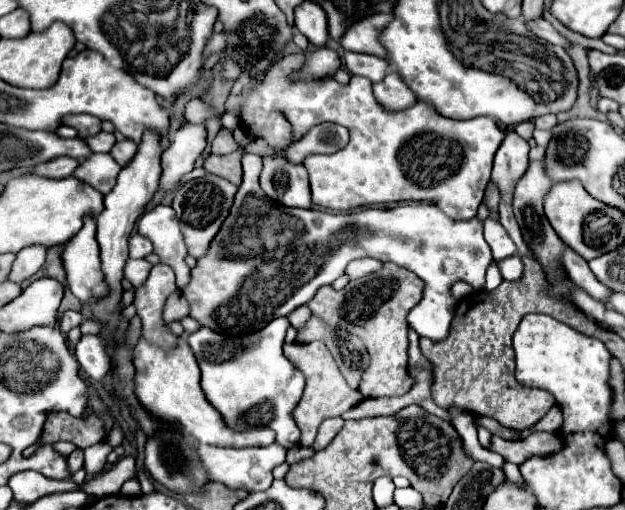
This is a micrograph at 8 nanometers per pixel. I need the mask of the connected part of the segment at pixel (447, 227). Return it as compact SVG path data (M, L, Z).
M244 154L242 156L242 170L244 170L244 176L242 176L242 184L234 196L234 204L230 208L230 214L228 218L224 220L218 236L214 236L214 240L210 242L210 248L206 252L206 256L198 258L196 266L192 268L192 274L190 274L190 282L188 286L182 290L182 296L188 300L190 304L190 316L194 320L200 322L200 326L208 326L212 328L214 332L222 332L222 334L230 334L230 336L238 336L238 330L240 334L246 334L246 332L258 332L262 330L272 318L278 318L278 316L288 316L292 310L296 310L298 306L306 304L312 300L312 296L316 294L316 290L324 284L332 284L338 276L344 274L346 266L356 260L356 258L376 258L376 260L382 260L382 262L394 262L394 264L400 264L404 268L408 268L410 272L418 274L424 282L426 282L426 290L424 290L424 298L418 306L414 306L408 314L408 326L420 336L420 338L428 338L432 342L442 342L446 336L448 336L448 330L450 330L450 320L454 316L454 308L456 308L456 298L450 294L450 286L452 282L456 280L464 280L468 282L474 290L482 290L484 288L484 274L486 274L486 268L488 264L492 262L492 252L490 252L490 246L486 244L484 236L482 236L482 222L478 218L472 218L472 220L452 220L448 218L440 208L434 208L434 204L406 204L406 206L398 206L398 208L384 208L384 210L360 210L360 212L354 212L354 214L332 214L332 212L322 212L322 210L304 210L304 208L288 208L288 206L282 206L274 200L266 200L260 184L258 184L258 174L262 170L262 158L256 156L256 154Z

